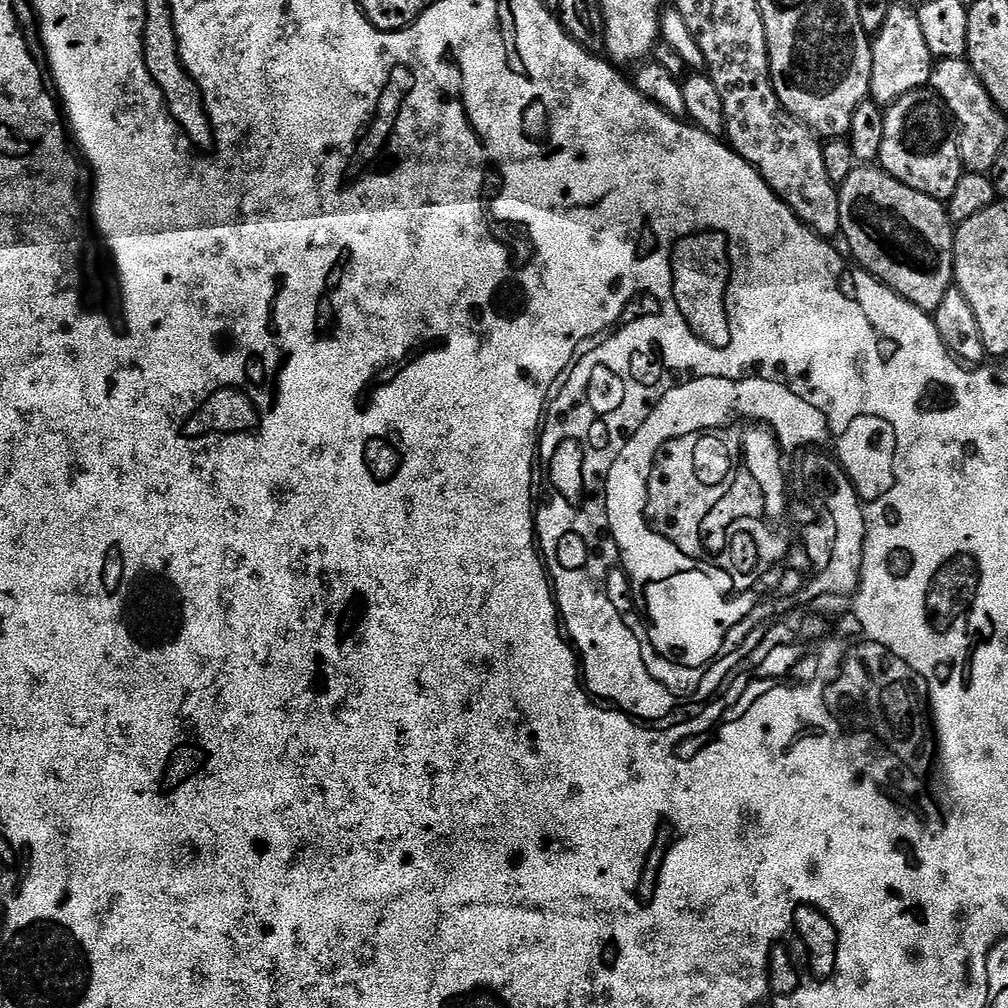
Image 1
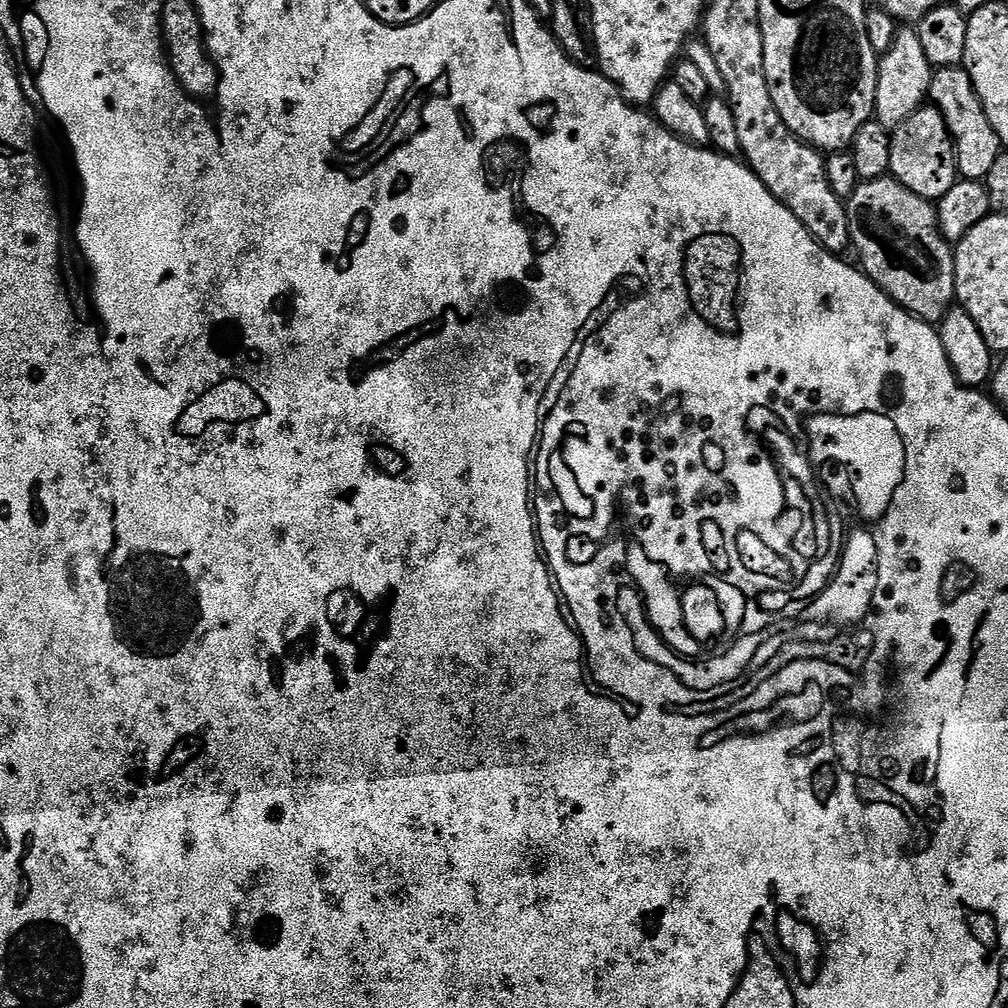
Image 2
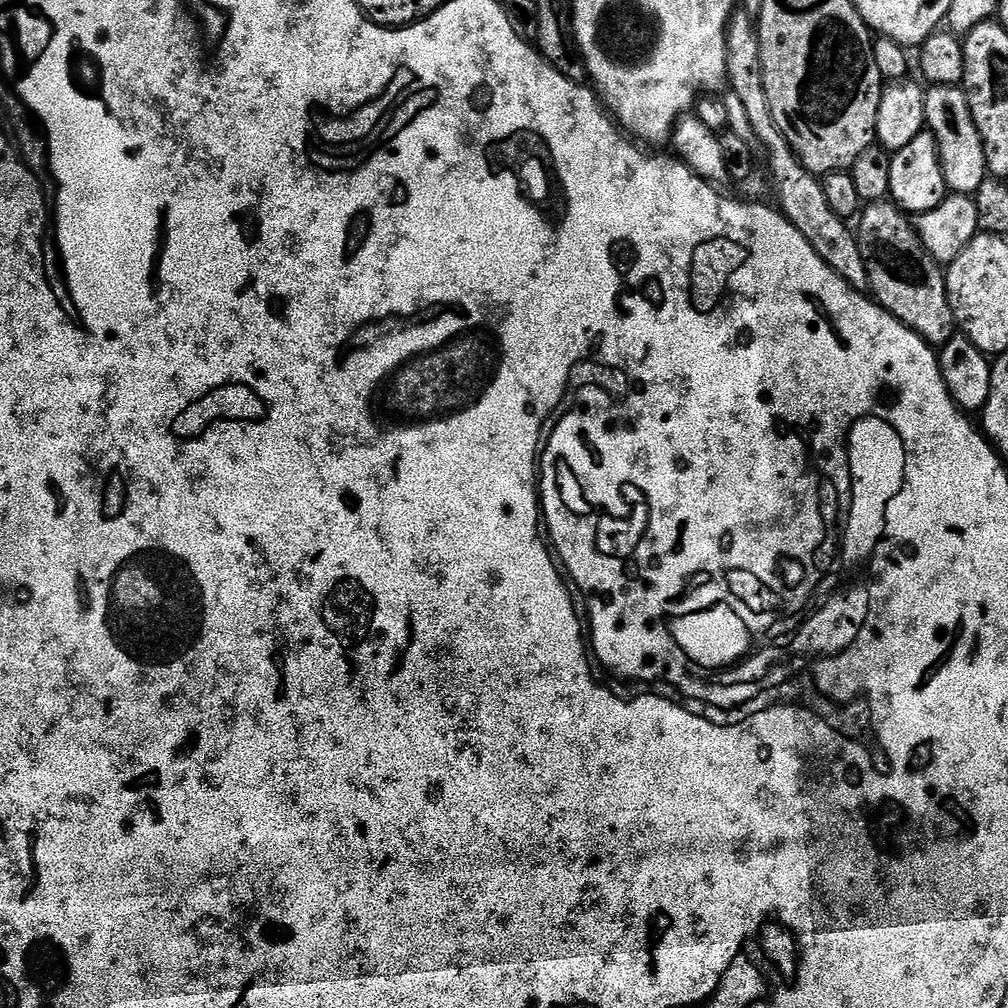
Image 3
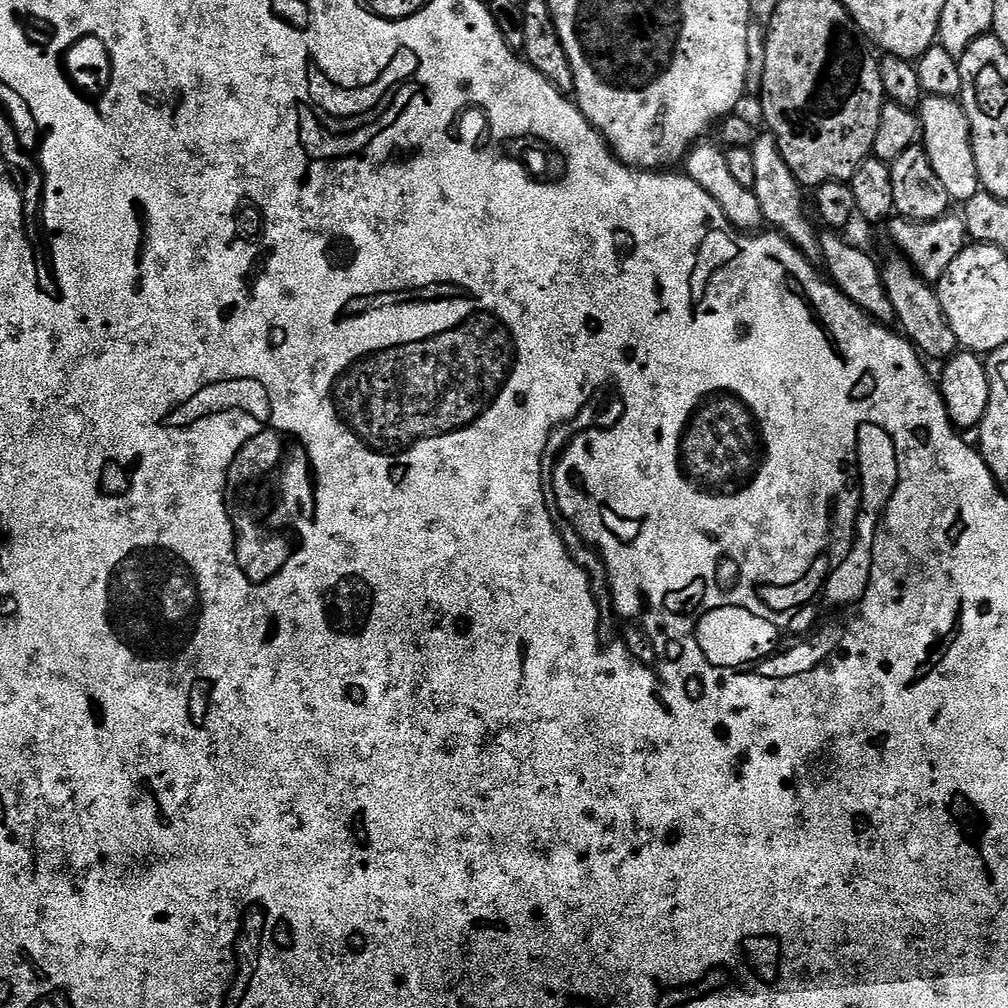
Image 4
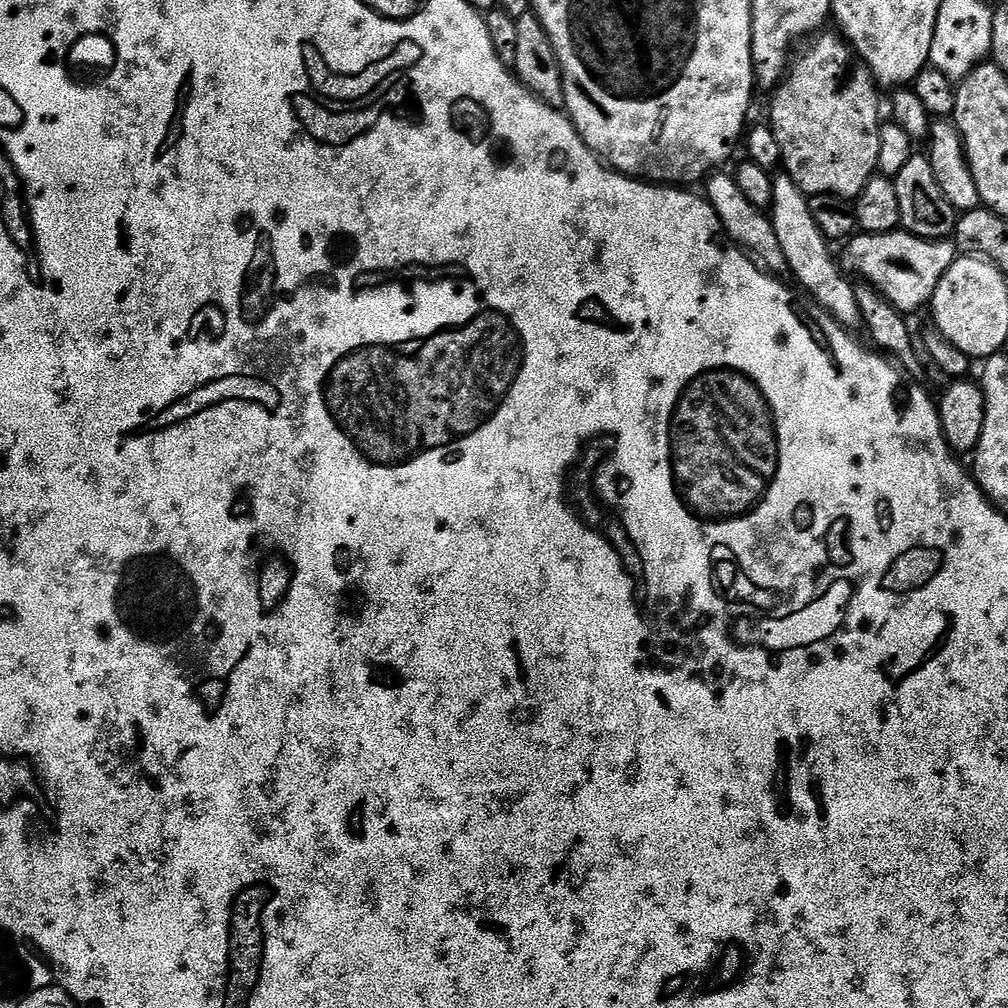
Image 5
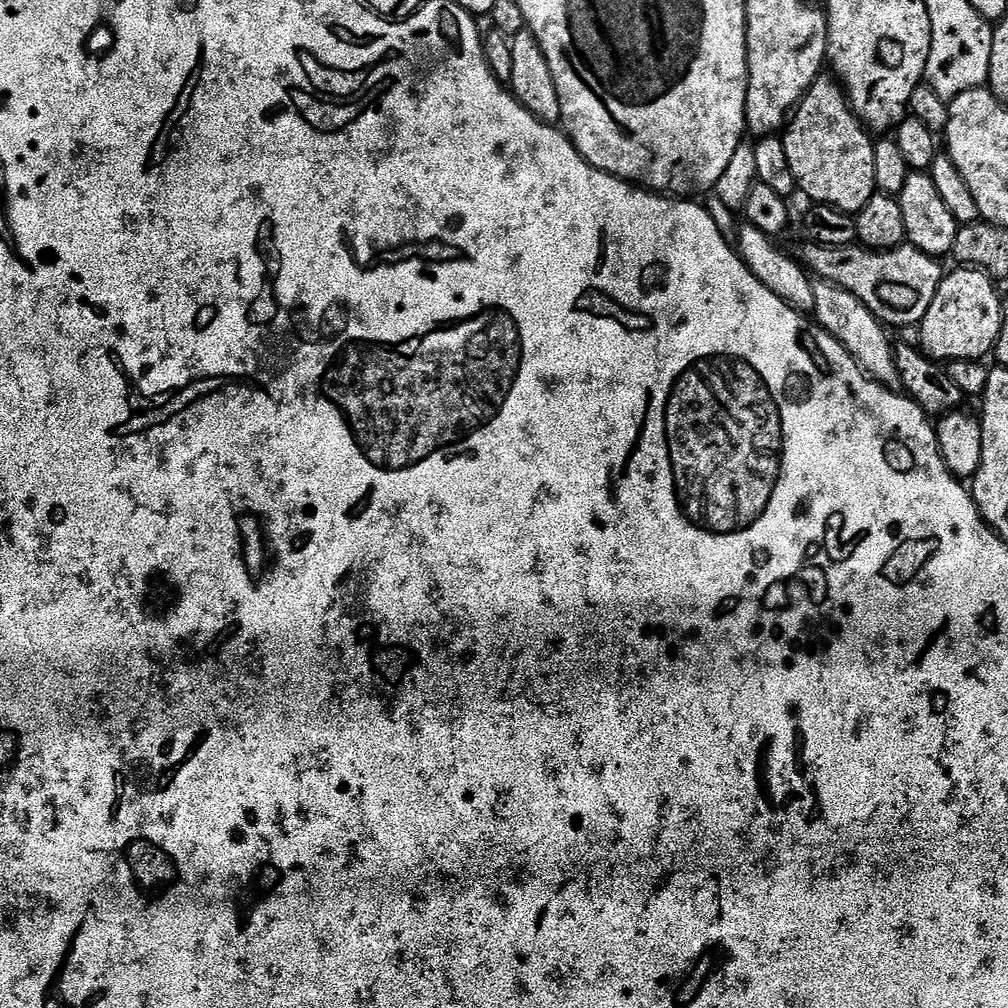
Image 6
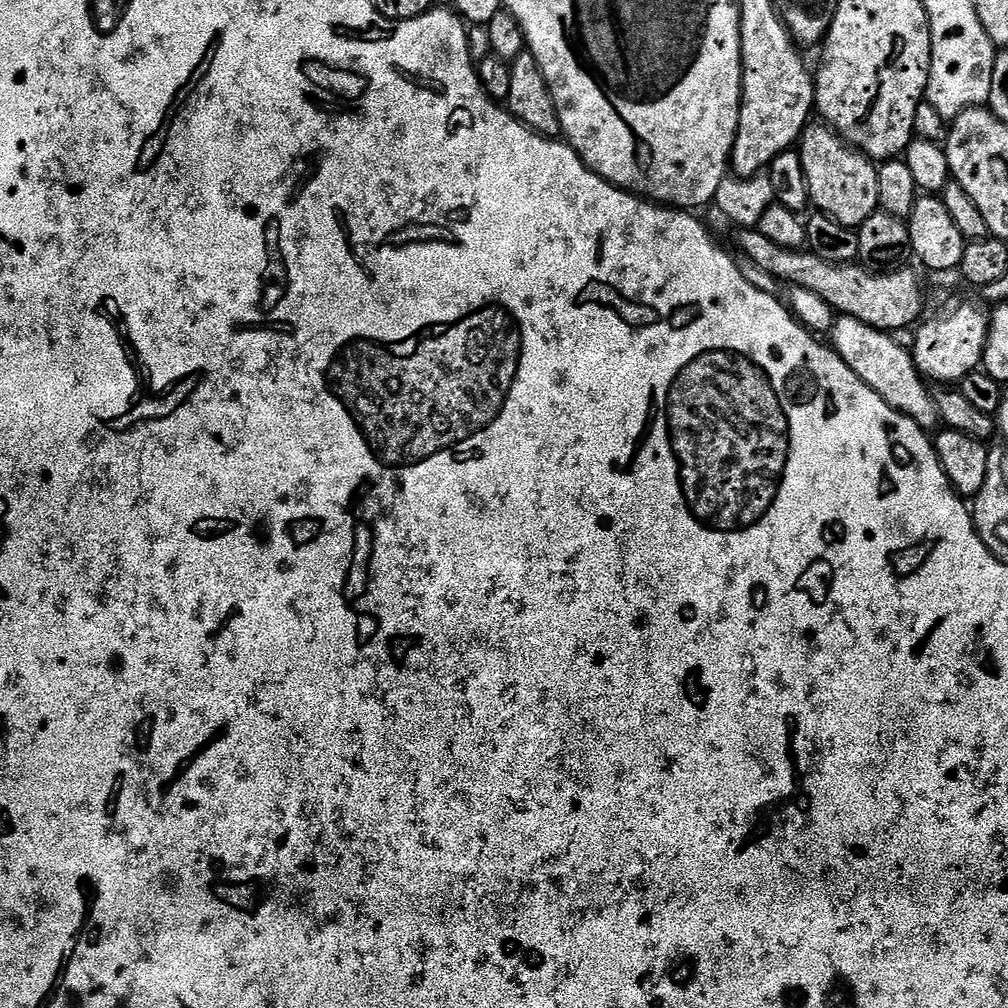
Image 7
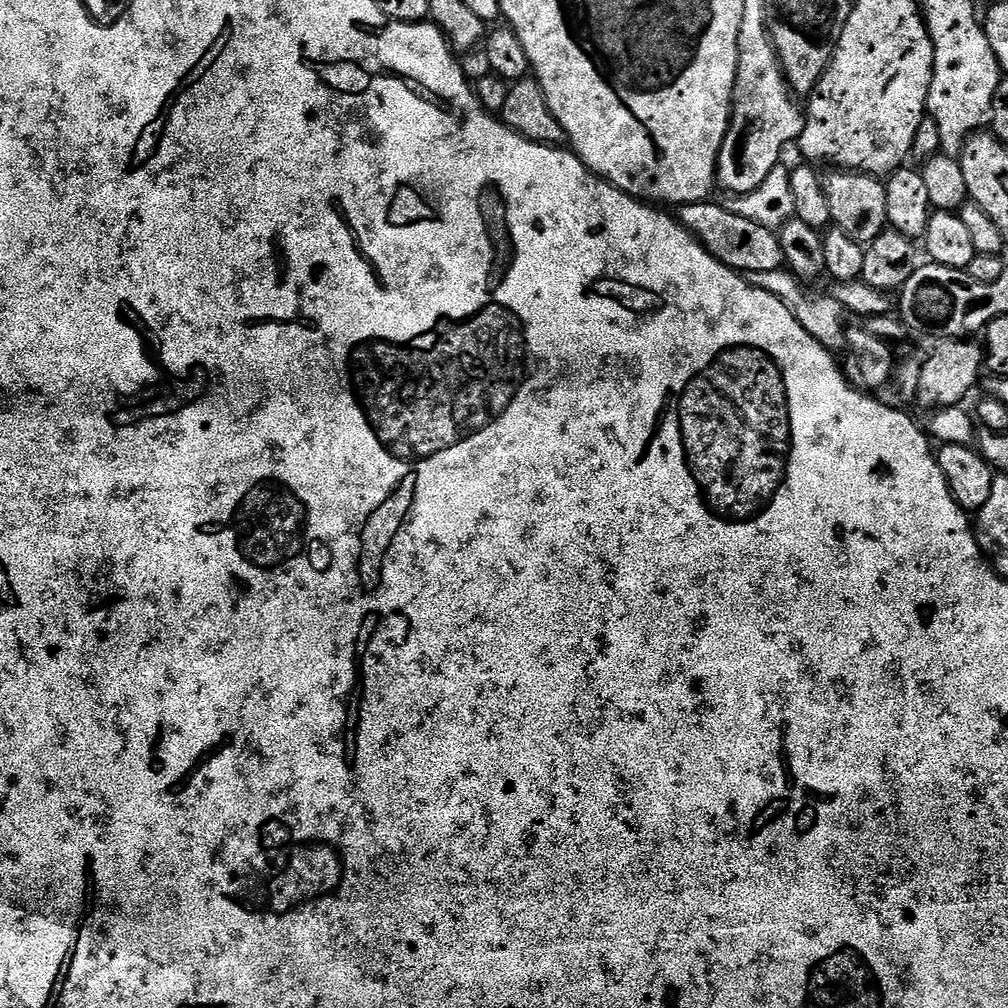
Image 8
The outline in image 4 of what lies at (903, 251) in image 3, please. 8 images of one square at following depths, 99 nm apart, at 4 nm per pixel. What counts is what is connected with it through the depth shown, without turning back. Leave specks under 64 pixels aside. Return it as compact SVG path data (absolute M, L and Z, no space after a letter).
M895 255L886 257L880 264L880 277L886 294L890 294L890 304L894 306L895 323L912 347L923 353L929 361L947 361L949 356L956 355L958 345L954 338L954 330L950 330L950 322L946 322L942 314L936 289L916 271L915 266L904 255Z

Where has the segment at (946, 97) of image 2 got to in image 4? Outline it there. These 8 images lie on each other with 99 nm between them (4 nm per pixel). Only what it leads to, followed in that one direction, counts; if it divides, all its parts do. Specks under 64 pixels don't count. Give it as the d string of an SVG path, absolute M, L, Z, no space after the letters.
M924 96L918 105L918 115L922 146L930 158L930 166L934 166L934 174L938 174L942 186L946 186L949 201L963 202L974 198L974 194L978 194L982 189L978 166L974 166L970 122L959 99Z

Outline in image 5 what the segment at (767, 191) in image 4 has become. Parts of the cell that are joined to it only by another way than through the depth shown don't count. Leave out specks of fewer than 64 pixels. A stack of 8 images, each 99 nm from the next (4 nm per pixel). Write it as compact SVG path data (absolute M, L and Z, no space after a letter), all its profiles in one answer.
M786 174L773 179L774 202L770 209L774 232L781 243L786 257L789 273L795 275L801 286L823 306L844 328L854 330L861 325L860 311L857 304L857 289L846 279L847 275L840 268L835 255L831 254L827 237L821 234L809 208L809 199L795 182Z

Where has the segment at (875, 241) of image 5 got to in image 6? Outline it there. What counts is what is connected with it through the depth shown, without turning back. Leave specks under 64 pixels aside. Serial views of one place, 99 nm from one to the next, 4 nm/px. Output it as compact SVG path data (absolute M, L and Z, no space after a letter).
M808 242L798 253L798 259L817 281L825 280L848 291L862 302L862 306L869 308L881 324L893 329L904 328L907 324L919 325L926 310L930 310L930 302L934 302L934 294L938 294L940 281L946 275L945 269L940 269L941 261L937 257L928 256L911 246L874 252L859 243L826 246Z

